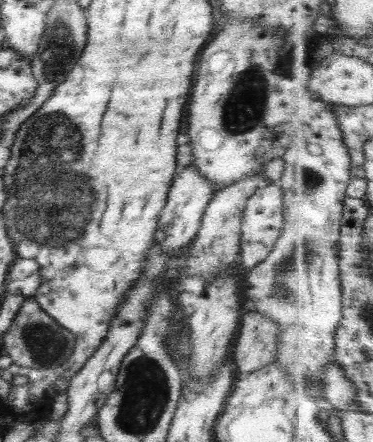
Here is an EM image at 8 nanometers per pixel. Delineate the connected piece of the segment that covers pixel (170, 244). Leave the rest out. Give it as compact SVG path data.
M185 167L180 174L175 174L173 183L167 194L167 201L161 210L158 230L154 234L154 241L160 243L164 253L172 255L176 250L192 244L201 226L201 218L208 206L208 201L216 192L215 186L194 167Z

